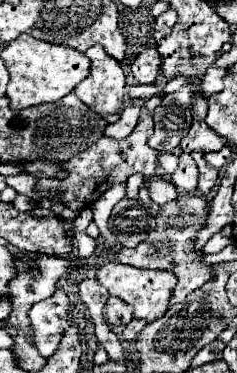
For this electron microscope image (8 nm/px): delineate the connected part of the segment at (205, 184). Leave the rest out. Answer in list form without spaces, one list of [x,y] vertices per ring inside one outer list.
[[[191,152],[191,156],[193,156],[193,160],[199,166],[199,190],[203,194],[211,194],[213,188],[215,188],[215,184],[217,184],[217,178],[219,178],[217,170],[209,168],[209,164],[205,162],[205,158],[203,158],[201,152]]]

